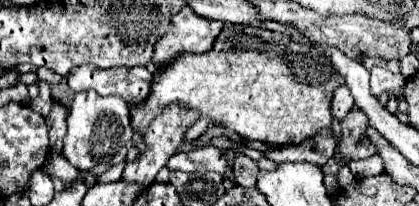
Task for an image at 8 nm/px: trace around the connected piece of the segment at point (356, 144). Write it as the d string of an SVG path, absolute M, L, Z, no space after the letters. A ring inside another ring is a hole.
M353 108L347 114L347 120L341 122L343 126L343 138L341 138L341 154L347 158L369 158L373 154L377 154L377 148L373 148L373 144L369 144L369 138L365 136L365 144L363 144L363 134L369 128L369 120L365 116L365 112L361 112L359 108Z

